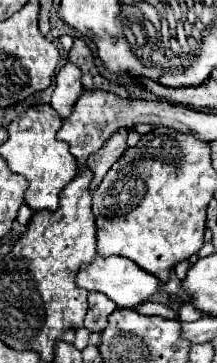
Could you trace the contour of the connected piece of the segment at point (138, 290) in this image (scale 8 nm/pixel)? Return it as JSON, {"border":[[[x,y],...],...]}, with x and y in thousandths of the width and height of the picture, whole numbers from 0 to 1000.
{"border":[[[447,700],[429,711],[419,727],[392,727],[355,766],[346,766],[364,793],[392,793],[401,804],[465,804],[484,815],[502,815],[548,848],[622,848],[631,837],[668,832],[677,821],[696,821],[724,804],[770,804],[806,810],[848,832],[871,832],[871,810],[839,793],[834,774],[806,755],[806,744],[788,744],[779,774],[760,782],[733,777],[733,766],[714,766],[705,755],[650,744],[631,727],[613,727],[613,716],[594,711],[558,711],[558,705],[465,705]]]}

